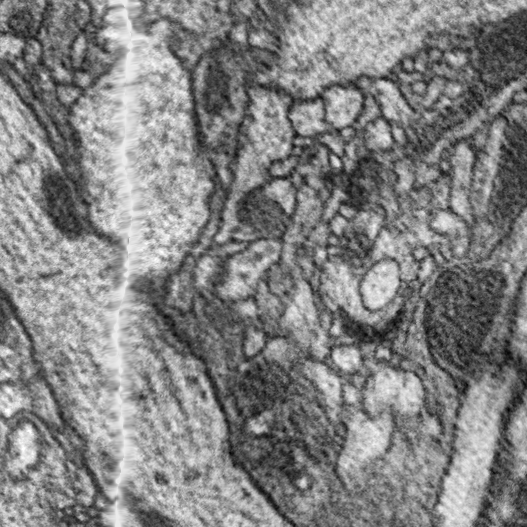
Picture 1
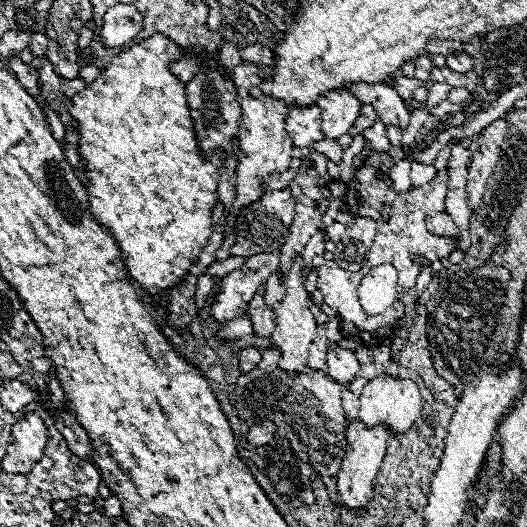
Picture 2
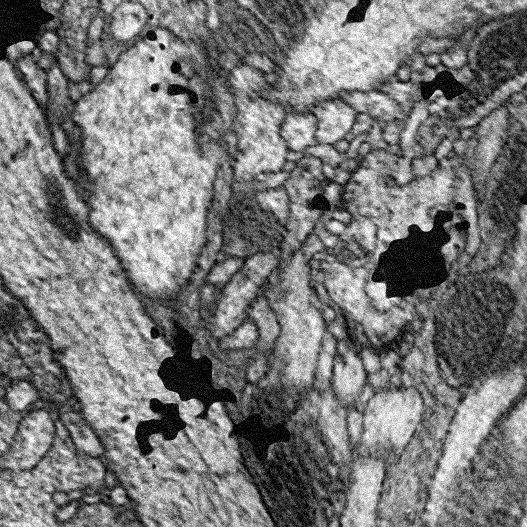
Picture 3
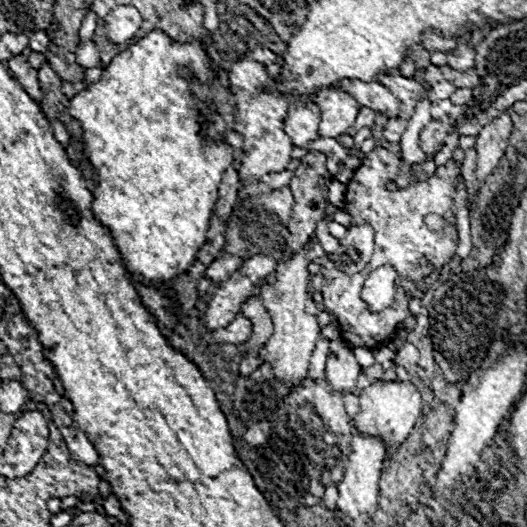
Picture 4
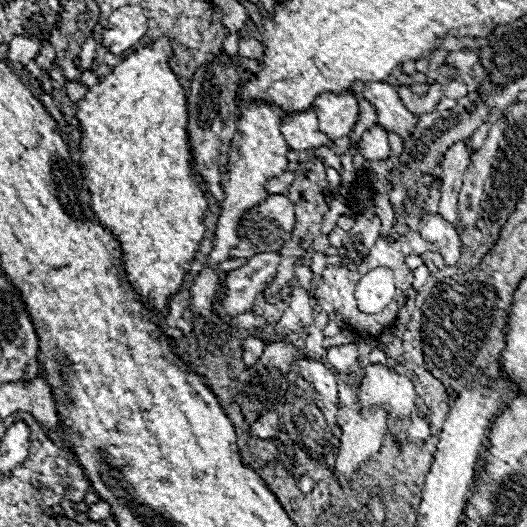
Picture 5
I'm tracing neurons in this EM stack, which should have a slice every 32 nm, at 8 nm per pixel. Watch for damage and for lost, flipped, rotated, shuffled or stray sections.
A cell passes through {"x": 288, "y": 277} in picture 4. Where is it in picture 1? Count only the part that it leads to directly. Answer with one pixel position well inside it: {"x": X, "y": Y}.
{"x": 301, "y": 316}

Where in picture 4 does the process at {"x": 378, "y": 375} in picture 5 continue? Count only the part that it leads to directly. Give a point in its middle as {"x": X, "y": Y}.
{"x": 388, "y": 411}

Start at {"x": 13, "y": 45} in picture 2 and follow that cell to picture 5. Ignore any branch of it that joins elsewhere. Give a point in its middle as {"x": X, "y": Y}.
{"x": 20, "y": 49}

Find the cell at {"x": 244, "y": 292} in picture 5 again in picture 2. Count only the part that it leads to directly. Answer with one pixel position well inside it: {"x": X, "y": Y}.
{"x": 239, "y": 288}

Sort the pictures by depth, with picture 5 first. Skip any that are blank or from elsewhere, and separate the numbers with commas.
5, 1, 2, 3, 4

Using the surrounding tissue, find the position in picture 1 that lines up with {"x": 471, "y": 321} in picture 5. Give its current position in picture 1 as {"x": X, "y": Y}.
{"x": 475, "y": 307}

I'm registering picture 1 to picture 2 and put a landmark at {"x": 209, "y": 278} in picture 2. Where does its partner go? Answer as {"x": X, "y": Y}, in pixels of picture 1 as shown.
{"x": 209, "y": 259}

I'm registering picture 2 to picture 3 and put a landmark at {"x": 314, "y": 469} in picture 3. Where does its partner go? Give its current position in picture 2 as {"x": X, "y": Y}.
{"x": 310, "y": 438}

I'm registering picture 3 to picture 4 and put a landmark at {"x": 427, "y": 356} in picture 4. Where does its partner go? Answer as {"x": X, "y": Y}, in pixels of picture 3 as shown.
{"x": 432, "y": 362}

